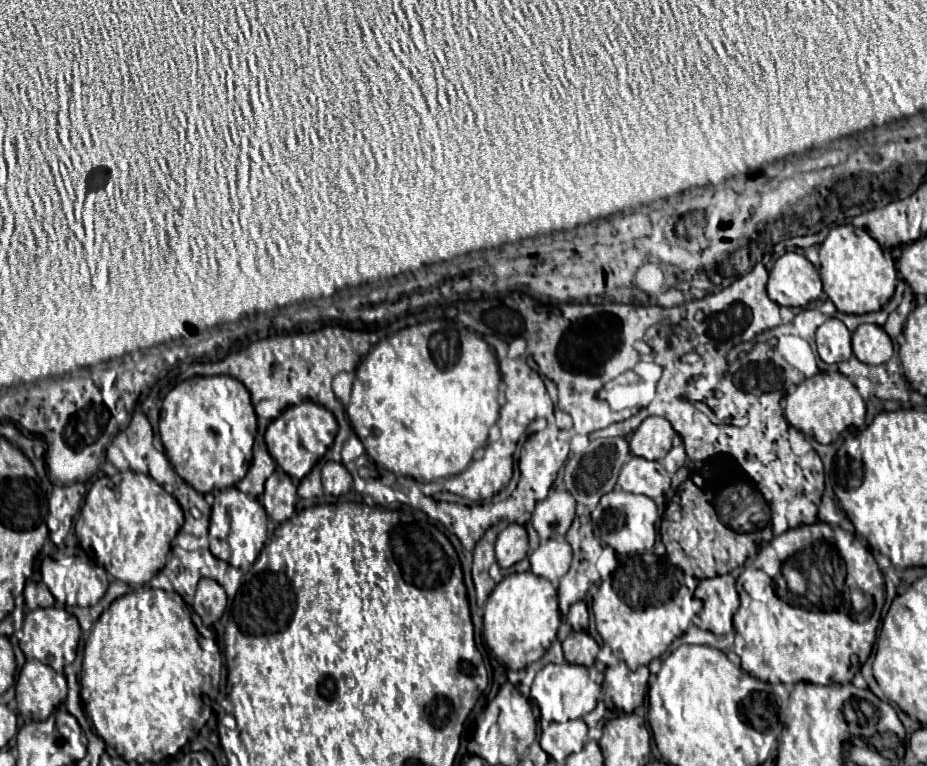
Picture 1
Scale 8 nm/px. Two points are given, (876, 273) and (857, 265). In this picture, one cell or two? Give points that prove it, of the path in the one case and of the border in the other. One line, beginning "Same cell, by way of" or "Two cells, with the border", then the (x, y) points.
Same cell, by way of (866, 273)

